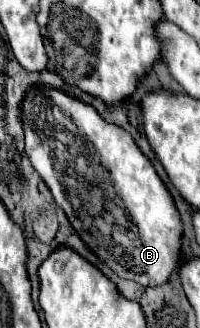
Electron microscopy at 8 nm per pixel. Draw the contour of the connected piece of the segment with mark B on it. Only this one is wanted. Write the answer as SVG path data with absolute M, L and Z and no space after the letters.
M36 87L26 95L22 101L22 123L26 153L32 167L50 187L56 203L64 209L80 239L118 277L136 281L144 287L166 283L182 257L182 221L172 195L134 139L122 127L106 123L94 107L52 87Z

